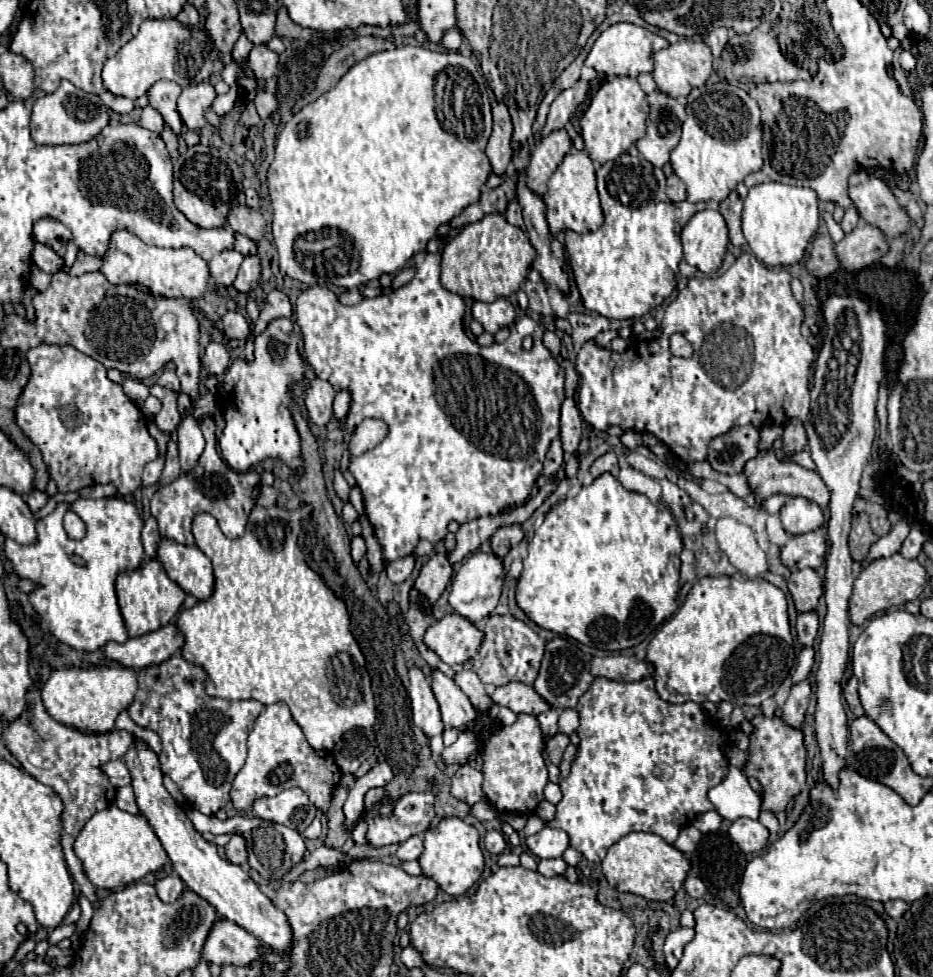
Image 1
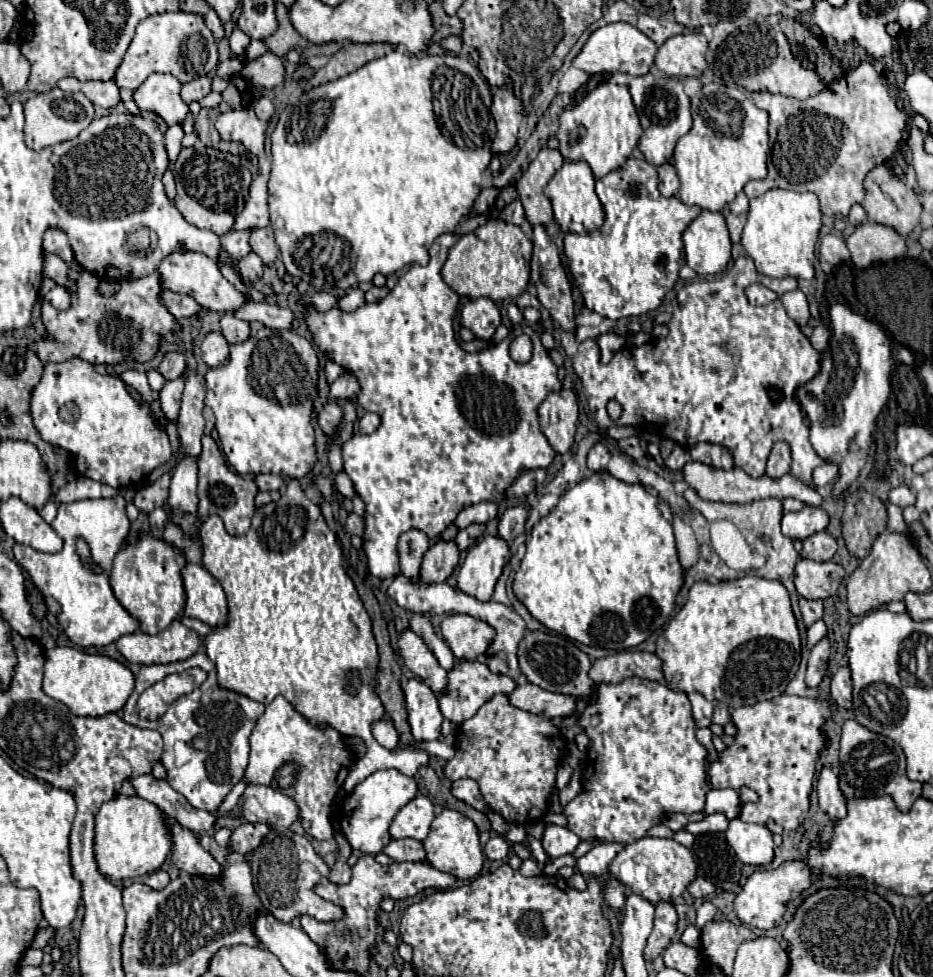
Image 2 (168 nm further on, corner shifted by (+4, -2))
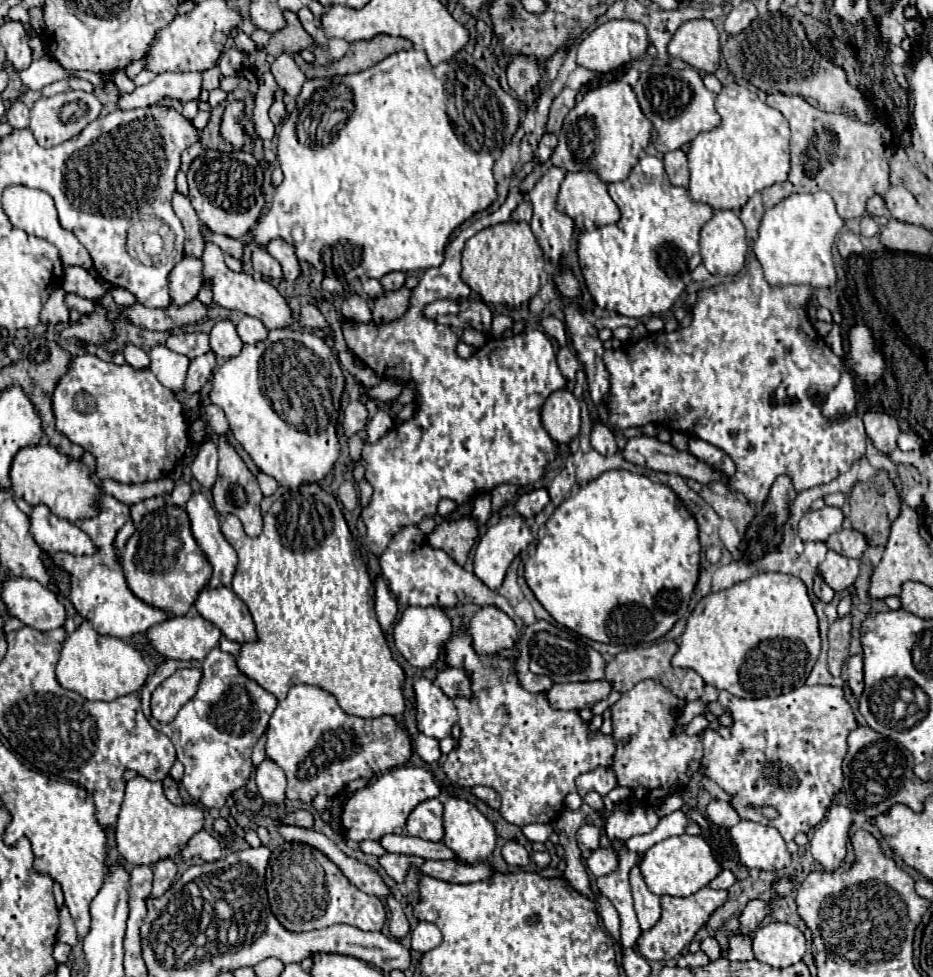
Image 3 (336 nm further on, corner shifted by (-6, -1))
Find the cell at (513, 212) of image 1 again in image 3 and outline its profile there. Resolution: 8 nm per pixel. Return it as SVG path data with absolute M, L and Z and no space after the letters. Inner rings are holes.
M529 201L519 203L517 209L511 213L511 219L513 221L525 221L525 223L529 223L531 221L531 203Z

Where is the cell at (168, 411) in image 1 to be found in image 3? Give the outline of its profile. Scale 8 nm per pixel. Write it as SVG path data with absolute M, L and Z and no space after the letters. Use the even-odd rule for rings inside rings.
M213 351L205 353L203 357L197 357L189 363L187 379L185 379L185 391L187 393L199 393L201 387L209 381L211 371L216 367L216 356Z

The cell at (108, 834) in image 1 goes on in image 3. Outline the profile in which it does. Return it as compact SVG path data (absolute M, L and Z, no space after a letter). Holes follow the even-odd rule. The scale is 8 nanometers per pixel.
M135 777L127 781L125 799L117 817L115 837L117 851L123 861L131 865L155 865L161 859L175 859L181 845L185 845L195 833L203 829L203 811L195 805L185 803L183 807L173 805L163 795L163 785Z

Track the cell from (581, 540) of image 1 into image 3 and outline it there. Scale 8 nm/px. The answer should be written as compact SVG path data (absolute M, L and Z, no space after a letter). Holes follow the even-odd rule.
M623 469L605 471L603 475L589 481L587 485L581 485L577 493L573 493L569 499L565 499L555 509L555 513L551 515L551 519L547 521L545 527L547 527L547 531L545 531L545 537L539 539L539 543L537 543L537 553L525 563L525 581L531 587L531 591L535 593L535 597L539 599L539 603L547 609L547 613L559 625L563 625L587 639L599 641L599 643L637 647L637 645L645 645L645 643L661 639L687 613L687 605L691 601L691 593L695 589L697 575L699 575L701 549L699 549L699 537L697 537L697 523L667 485L657 485L645 475L637 475L637 473L623 471Z

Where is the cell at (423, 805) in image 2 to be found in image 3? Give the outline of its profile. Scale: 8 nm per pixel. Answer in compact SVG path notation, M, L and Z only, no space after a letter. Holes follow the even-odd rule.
M439 799L421 801L407 819L407 833L427 841L443 839L443 803Z

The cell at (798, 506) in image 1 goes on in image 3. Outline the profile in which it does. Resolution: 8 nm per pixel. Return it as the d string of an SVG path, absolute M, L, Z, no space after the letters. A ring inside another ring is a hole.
M823 507L819 511L807 511L799 521L799 537L803 541L825 541L831 533L839 531L843 513L839 507Z

